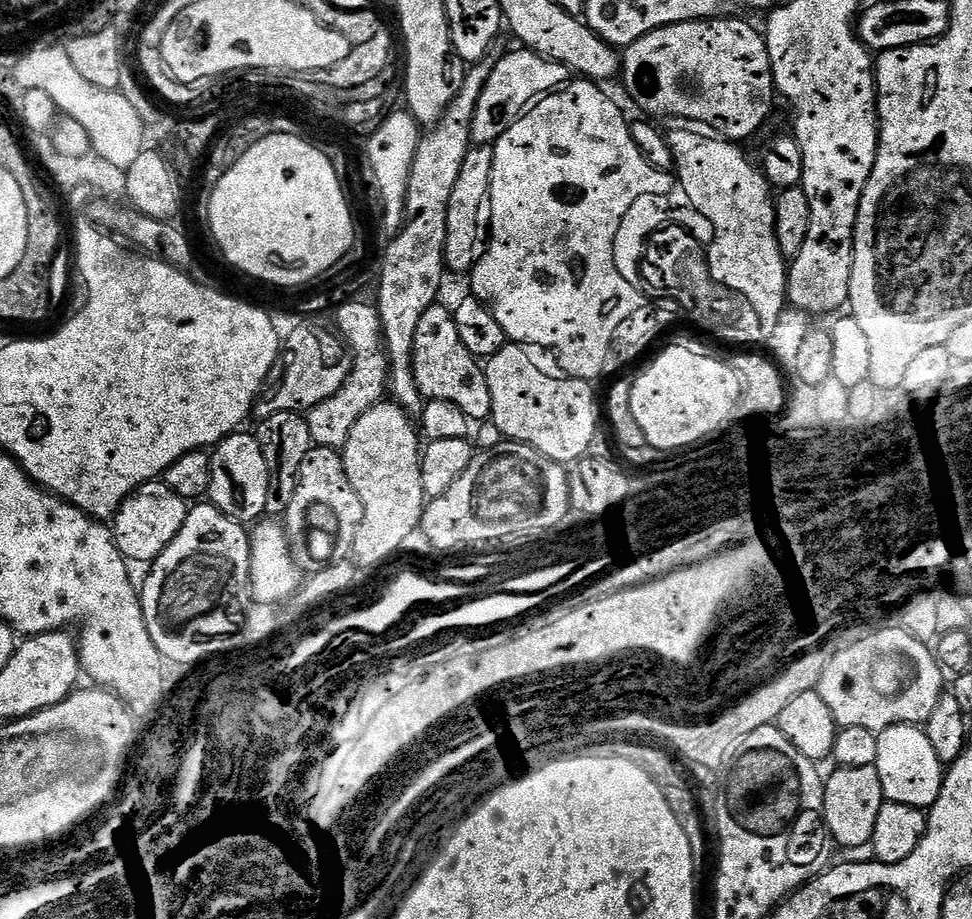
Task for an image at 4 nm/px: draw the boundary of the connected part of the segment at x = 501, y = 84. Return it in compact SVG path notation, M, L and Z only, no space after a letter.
M519 50L508 52L497 59L490 70L490 78L486 78L486 86L482 86L482 94L478 98L478 106L472 119L472 144L495 145L496 139L512 125L526 109L541 96L547 96L561 88L570 80L570 69L564 65L539 56L536 52Z

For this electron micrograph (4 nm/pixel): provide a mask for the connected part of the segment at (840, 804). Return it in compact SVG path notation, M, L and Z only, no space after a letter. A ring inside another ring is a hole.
M858 766L857 768L837 767L836 773L824 781L824 826L829 837L840 843L841 849L850 846L871 844L874 834L874 822L878 822L878 810L884 805L882 782L878 778L875 766Z

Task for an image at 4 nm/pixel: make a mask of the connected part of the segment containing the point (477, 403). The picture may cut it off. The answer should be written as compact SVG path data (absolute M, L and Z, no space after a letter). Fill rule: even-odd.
M437 302L422 314L418 321L418 334L414 334L414 354L412 355L412 369L414 378L418 382L418 390L425 401L437 400L438 402L454 402L462 414L468 416L469 421L483 422L492 414L492 403L490 402L490 386L484 377L481 361L462 346L462 338L458 335L456 318L451 307L443 308L443 303Z

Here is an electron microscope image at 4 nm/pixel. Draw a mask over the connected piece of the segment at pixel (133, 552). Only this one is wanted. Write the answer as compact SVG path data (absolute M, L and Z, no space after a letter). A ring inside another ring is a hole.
M163 482L143 484L131 492L120 504L110 524L112 536L124 559L133 565L148 566L163 552L169 551L176 544L178 530L182 530L182 522L186 522L189 507L189 501L174 494L174 490L170 490L170 486Z

